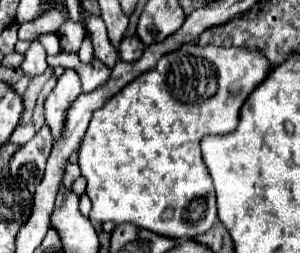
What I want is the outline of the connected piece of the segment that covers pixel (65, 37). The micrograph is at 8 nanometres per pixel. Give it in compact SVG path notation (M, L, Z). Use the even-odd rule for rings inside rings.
M67 19L67 23L57 31L57 35L61 37L61 47L65 53L77 53L83 41L83 27L71 19Z

